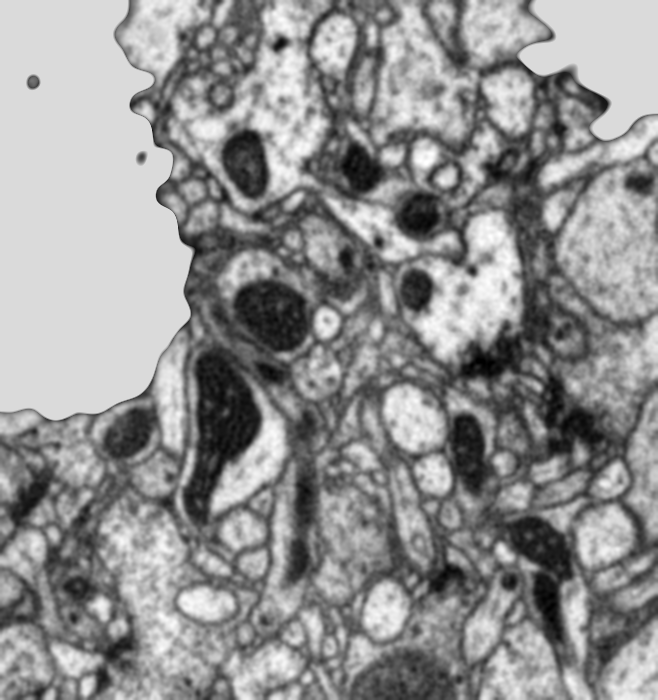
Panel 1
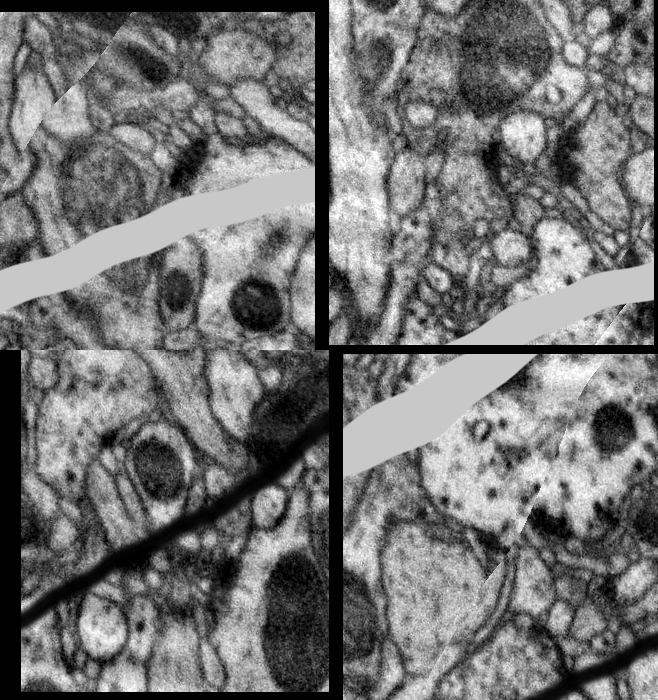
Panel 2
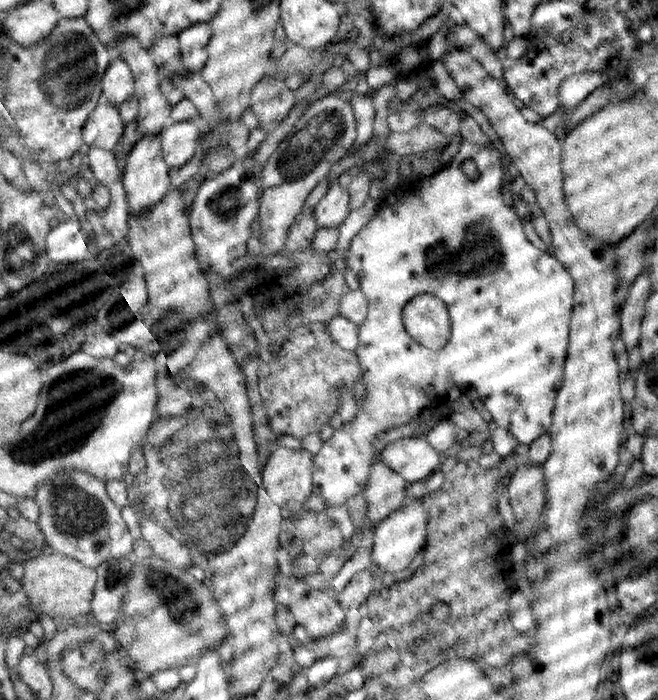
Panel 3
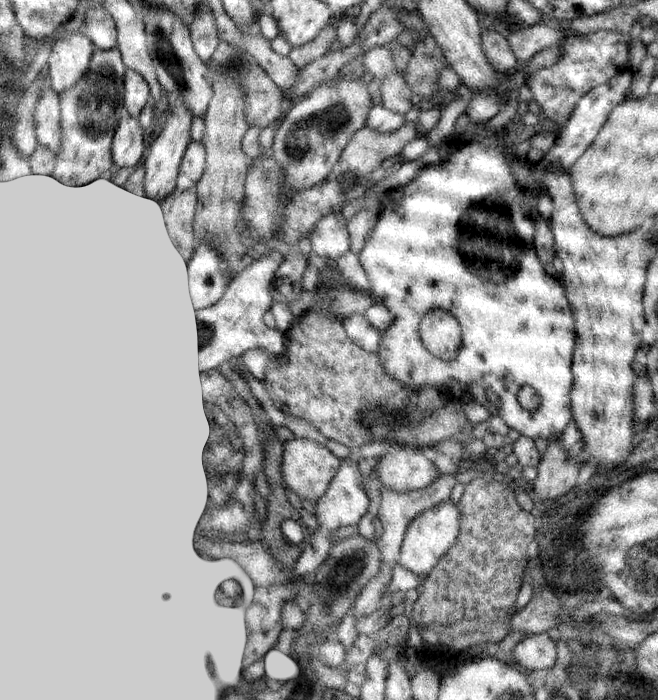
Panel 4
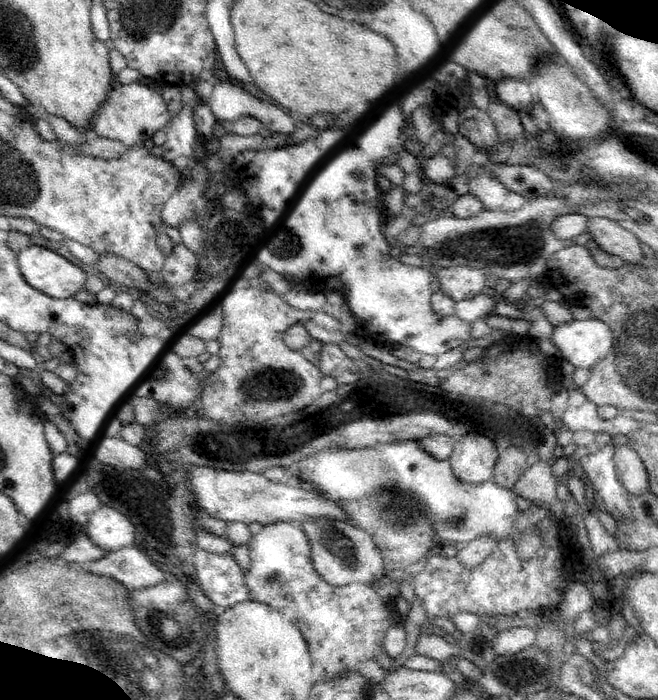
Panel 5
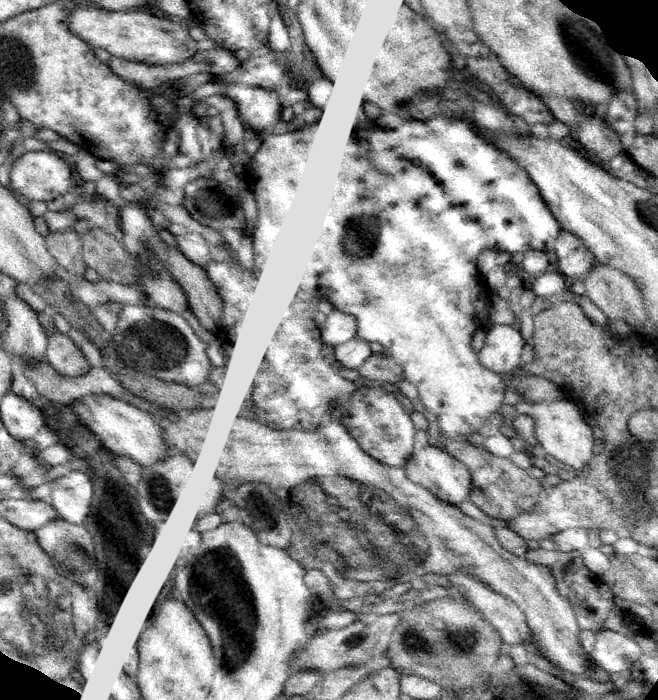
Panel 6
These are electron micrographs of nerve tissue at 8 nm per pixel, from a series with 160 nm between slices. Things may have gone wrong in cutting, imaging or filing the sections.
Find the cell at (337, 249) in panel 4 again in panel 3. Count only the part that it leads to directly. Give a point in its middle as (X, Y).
(332, 211)

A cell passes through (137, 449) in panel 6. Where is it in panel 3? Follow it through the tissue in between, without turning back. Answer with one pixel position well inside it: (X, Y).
(147, 178)

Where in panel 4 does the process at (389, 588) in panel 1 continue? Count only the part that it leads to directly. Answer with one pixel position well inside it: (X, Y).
(432, 533)

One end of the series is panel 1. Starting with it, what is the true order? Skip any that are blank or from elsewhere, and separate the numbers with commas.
1, 5, 2, 6, 3, 4

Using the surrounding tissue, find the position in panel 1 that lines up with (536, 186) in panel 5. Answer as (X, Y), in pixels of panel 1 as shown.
(542, 510)

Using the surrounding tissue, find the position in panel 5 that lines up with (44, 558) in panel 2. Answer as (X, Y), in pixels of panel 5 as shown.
(178, 258)

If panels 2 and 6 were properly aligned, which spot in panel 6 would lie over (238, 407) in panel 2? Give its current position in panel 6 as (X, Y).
(143, 439)

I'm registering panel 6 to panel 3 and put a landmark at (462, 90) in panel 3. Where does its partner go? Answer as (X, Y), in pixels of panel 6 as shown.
(195, 92)

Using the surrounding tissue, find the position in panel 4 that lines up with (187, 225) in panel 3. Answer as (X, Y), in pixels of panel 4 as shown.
(192, 245)

